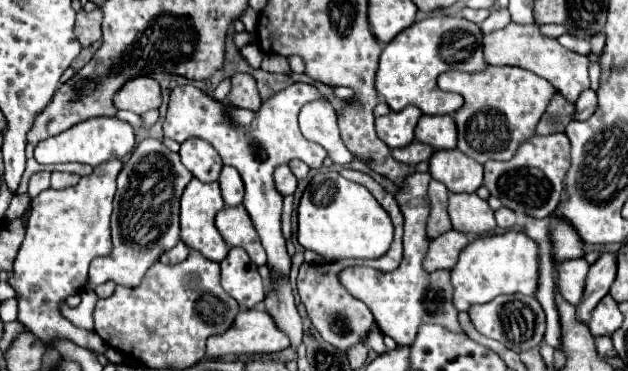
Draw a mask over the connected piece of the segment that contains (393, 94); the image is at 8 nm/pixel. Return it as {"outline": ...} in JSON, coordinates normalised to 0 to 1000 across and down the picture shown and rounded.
{"outline":[[[688,43],[672,59],[662,59],[611,124],[597,205],[597,240],[605,259],[611,259],[615,280],[627,302],[646,291],[650,280],[659,280],[675,307],[723,307],[739,280],[739,264],[732,253],[701,243],[694,210],[710,189],[755,194],[774,178],[764,113],[764,70],[739,49]]]}

